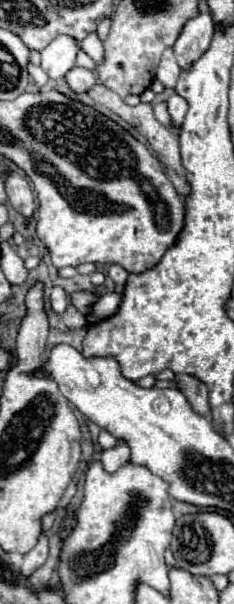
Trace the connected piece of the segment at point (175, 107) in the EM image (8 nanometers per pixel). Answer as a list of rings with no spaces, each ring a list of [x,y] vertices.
[[[170,92],[166,98],[166,104],[168,104],[168,114],[172,120],[172,126],[180,126],[186,116],[186,100],[178,98],[178,94]]]

